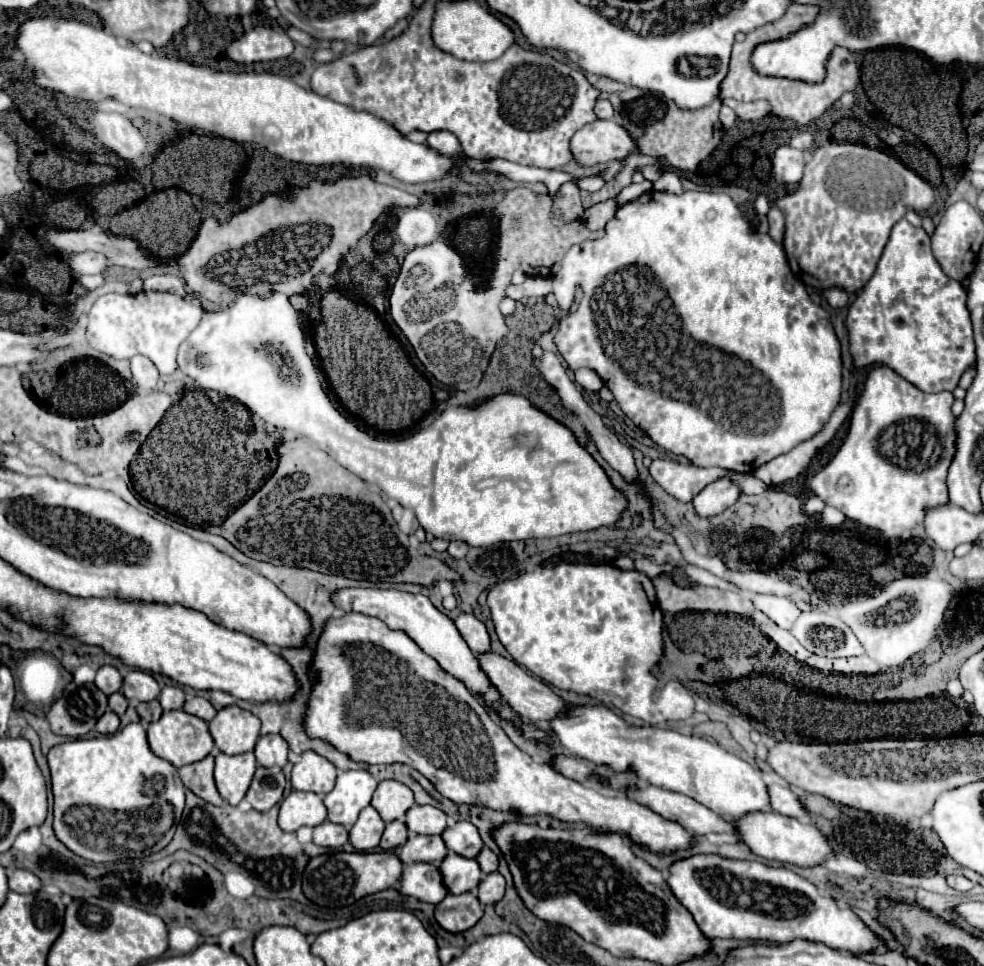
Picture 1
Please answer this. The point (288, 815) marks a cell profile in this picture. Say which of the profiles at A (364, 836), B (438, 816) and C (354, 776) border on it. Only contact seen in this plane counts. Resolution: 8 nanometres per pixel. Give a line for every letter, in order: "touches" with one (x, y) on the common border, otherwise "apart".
A: apart
B: apart
C: touches (325, 807)

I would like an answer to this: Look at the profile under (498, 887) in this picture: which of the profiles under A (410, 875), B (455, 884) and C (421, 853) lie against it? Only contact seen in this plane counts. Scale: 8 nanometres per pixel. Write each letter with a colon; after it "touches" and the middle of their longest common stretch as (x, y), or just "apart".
A: apart
B: touches (479, 883)
C: apart

